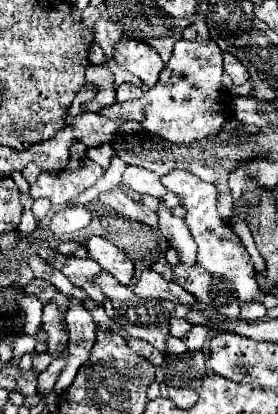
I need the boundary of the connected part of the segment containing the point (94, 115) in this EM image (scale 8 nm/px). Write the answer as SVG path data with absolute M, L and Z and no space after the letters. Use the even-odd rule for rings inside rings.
M82 112L74 118L72 128L74 128L74 136L90 148L112 140L120 124L122 120L110 120L100 112Z

